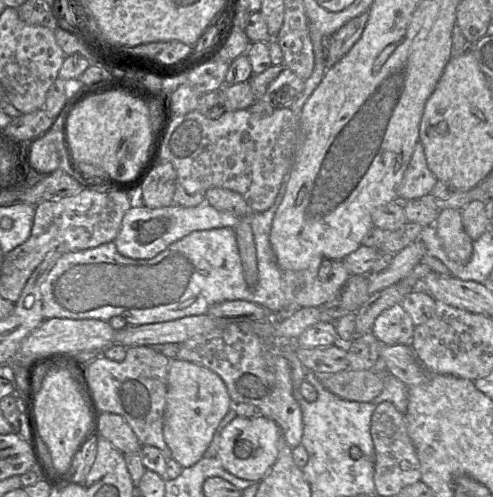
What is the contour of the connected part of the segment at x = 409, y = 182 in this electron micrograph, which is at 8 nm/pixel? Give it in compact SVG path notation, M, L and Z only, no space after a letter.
M418 141L403 179L397 187L397 198L399 201L407 201L427 196L437 181L428 167L423 145Z

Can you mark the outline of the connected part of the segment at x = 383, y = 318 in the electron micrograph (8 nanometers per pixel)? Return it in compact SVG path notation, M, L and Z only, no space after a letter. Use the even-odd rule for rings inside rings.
M401 303L384 310L374 321L372 334L386 345L410 345L415 325Z

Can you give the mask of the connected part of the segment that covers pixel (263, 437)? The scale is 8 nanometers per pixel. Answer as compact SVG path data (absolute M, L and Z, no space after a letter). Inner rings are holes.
M235 417L221 432L217 457L231 474L249 481L261 481L278 457L280 428L272 419L258 417Z

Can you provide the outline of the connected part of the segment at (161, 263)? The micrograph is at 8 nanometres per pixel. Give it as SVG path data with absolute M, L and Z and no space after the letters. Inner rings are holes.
M291 166L285 173L273 205L264 212L251 213L258 282L250 288L244 279L242 263L232 228L193 231L170 244L154 258L137 260L122 256L114 242L95 248L64 253L41 285L42 313L45 319L97 319L123 317L127 325L139 326L206 314L216 303L246 300L278 312L289 307L282 290L282 270L269 242L273 217L281 204Z

